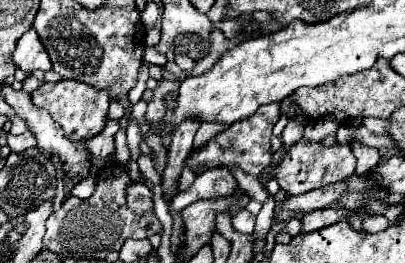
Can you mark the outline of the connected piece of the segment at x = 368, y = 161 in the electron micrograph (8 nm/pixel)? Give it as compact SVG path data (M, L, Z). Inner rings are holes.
M352 143L350 145L352 147L352 153L354 153L354 157L356 157L356 175L364 175L366 171L370 171L376 163L378 163L378 159L380 159L380 153L378 153L378 149L374 149L374 147L368 147L368 145L362 145L362 143Z

